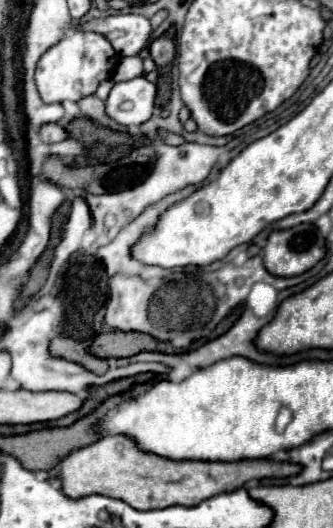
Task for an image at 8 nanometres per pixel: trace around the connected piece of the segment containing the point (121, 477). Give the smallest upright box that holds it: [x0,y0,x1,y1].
[60,435,302,509]

